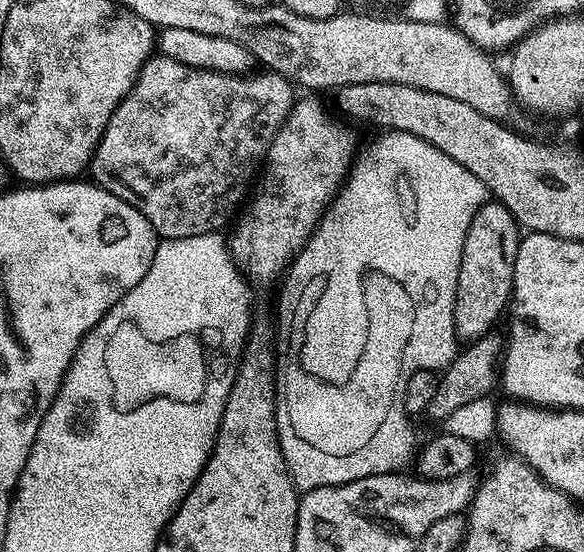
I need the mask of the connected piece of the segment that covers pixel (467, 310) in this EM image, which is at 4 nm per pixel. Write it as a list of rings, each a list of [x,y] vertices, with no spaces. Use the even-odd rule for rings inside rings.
[[[485,202],[462,246],[462,266],[458,270],[458,290],[454,302],[454,326],[461,341],[471,342],[480,336],[489,335],[496,319],[505,315],[512,299],[512,279],[514,262],[518,258],[518,246],[522,239],[522,229],[516,223],[514,214],[506,206],[495,202]]]

